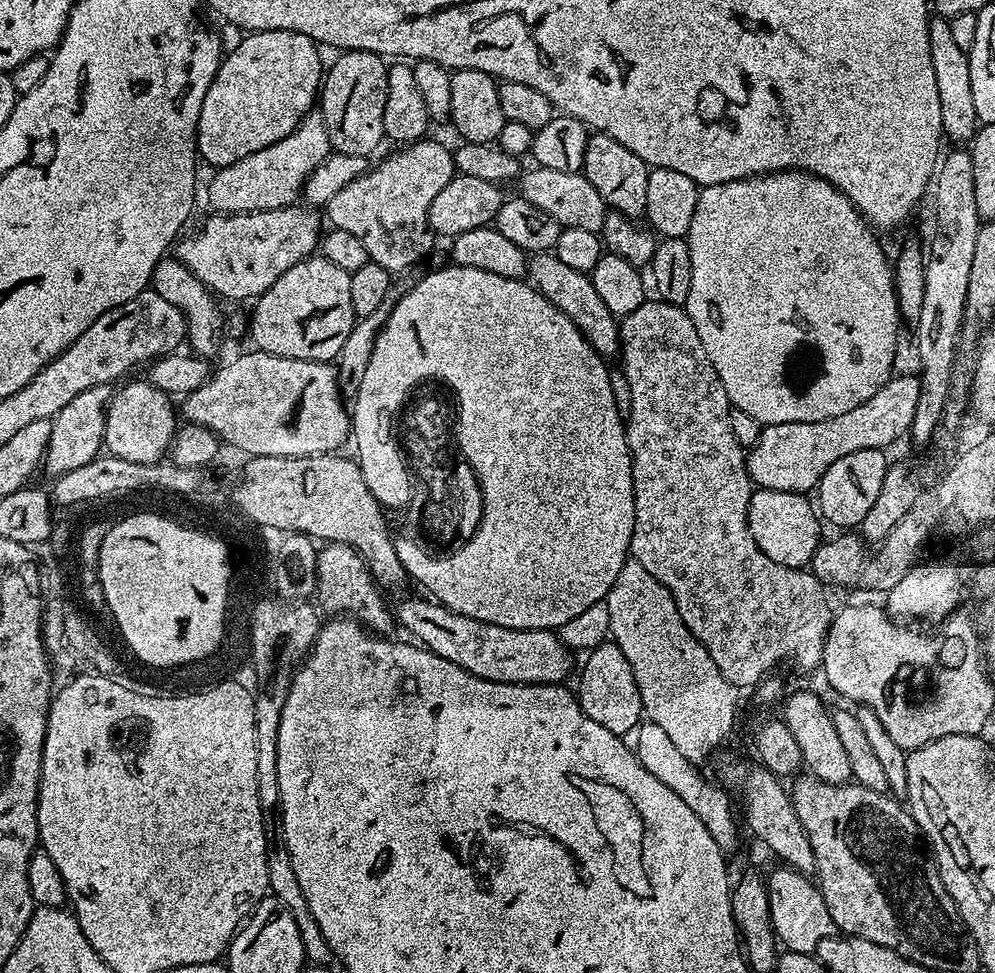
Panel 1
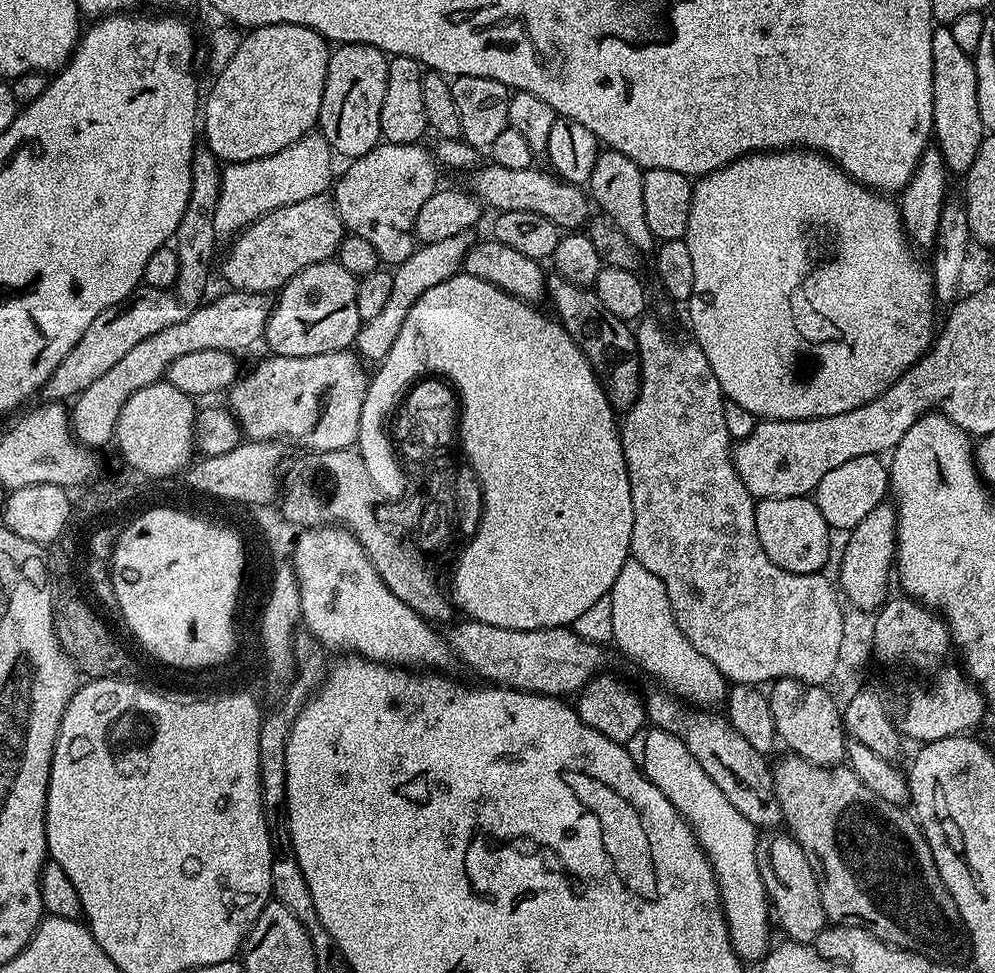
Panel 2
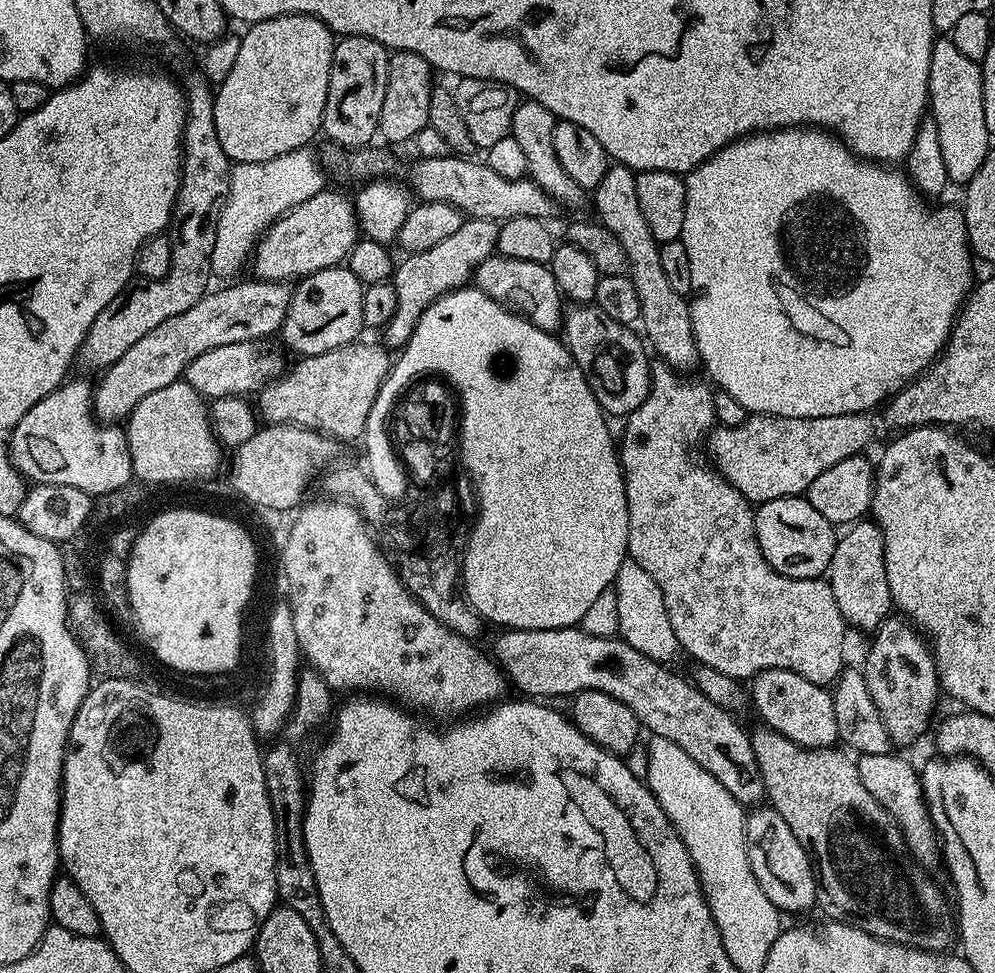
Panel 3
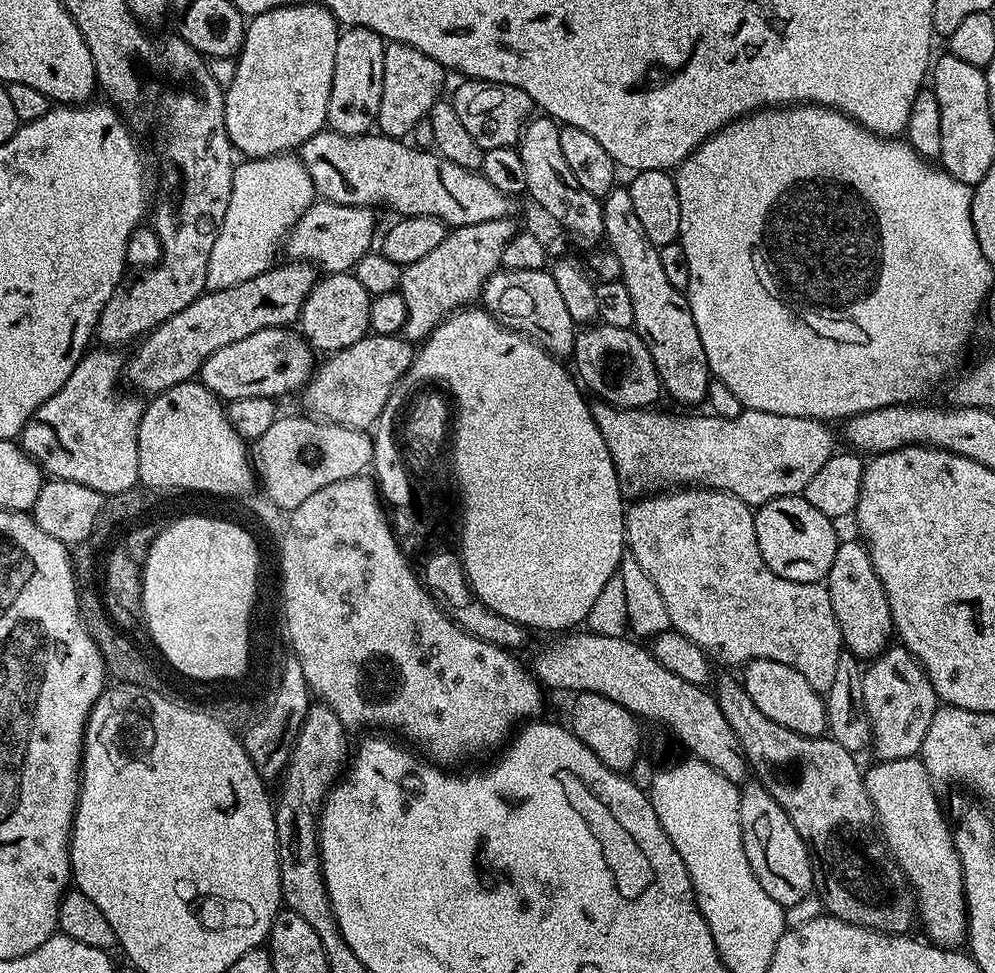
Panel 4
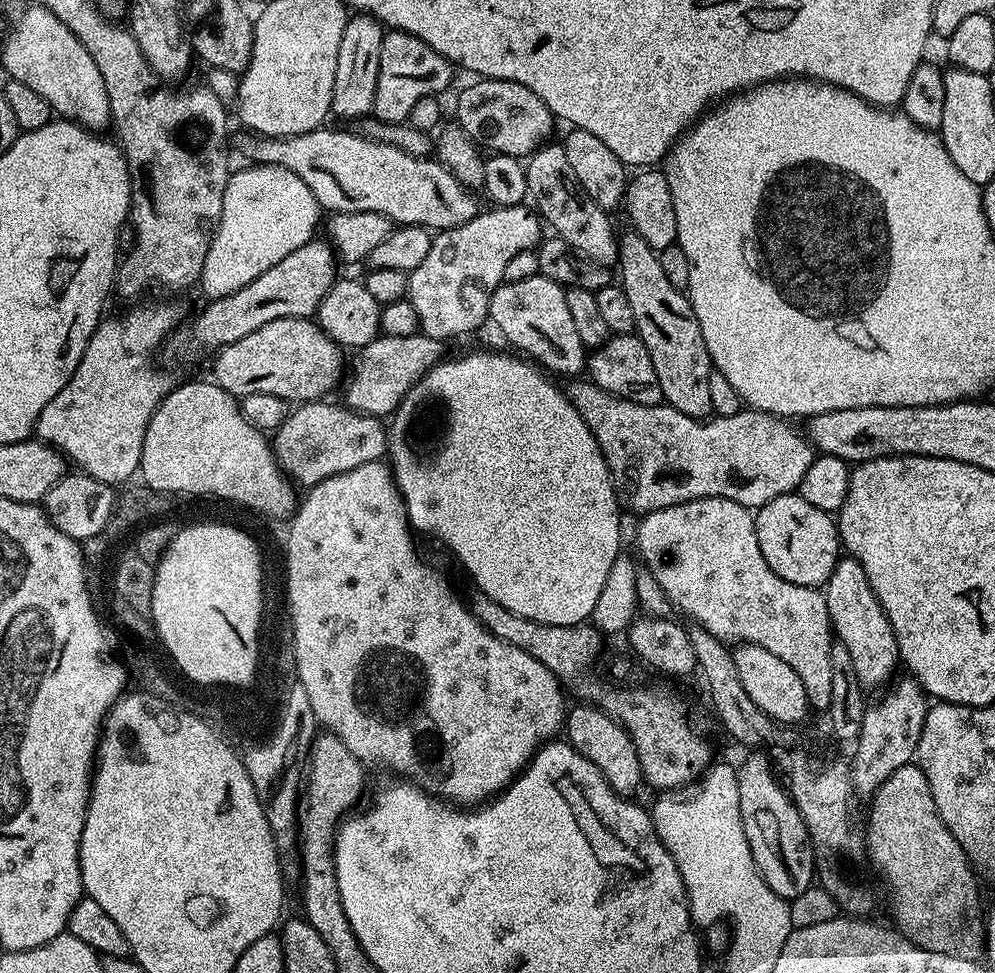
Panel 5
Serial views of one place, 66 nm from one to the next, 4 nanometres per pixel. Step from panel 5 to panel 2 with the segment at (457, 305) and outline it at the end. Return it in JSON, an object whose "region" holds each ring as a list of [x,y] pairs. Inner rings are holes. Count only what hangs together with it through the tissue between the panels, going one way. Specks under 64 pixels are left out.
{"region":[[[467,232],[454,234],[454,238],[446,238],[442,242],[420,244],[405,261],[395,265],[392,272],[394,287],[390,290],[390,299],[377,317],[361,323],[354,345],[355,351],[373,362],[379,361],[387,354],[390,346],[394,346],[394,338],[398,338],[398,330],[402,330],[402,322],[406,322],[406,314],[410,314],[410,306],[418,302],[418,298],[426,289],[438,286],[438,282],[446,282],[451,276],[457,275],[463,269],[464,256],[473,243],[473,237]]]}

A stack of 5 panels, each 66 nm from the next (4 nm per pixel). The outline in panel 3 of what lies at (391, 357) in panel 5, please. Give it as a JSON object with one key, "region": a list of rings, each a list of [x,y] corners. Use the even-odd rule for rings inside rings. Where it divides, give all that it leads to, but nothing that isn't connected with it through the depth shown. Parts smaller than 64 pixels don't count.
{"region":[[[353,342],[346,346],[338,346],[326,354],[297,359],[298,362],[293,368],[291,365],[283,376],[270,381],[266,387],[260,389],[259,419],[268,424],[297,424],[300,428],[313,428],[315,432],[323,432],[325,436],[331,436],[337,442],[359,441],[370,418],[370,406],[374,406],[374,398],[378,398],[378,390],[384,385],[390,367],[390,352],[387,347],[379,343],[360,343]]]}

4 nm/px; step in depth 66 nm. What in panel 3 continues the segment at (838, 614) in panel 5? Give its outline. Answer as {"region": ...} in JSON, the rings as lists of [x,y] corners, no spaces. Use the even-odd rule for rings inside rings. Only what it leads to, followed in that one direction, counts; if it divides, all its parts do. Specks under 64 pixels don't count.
{"region":[[[865,518],[849,527],[848,532],[839,537],[834,546],[834,558],[826,573],[828,584],[834,590],[834,602],[842,614],[845,625],[861,628],[871,634],[893,611],[890,582],[886,582],[886,562],[884,561],[884,536],[880,527]]]}

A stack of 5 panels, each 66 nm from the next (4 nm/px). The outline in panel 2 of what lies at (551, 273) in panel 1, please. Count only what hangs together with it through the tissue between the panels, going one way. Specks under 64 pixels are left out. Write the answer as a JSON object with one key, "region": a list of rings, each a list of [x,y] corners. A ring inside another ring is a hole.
{"region":[[[555,274],[546,280],[546,292],[552,295],[552,304],[556,307],[555,315],[564,329],[574,338],[574,342],[586,354],[590,366],[596,371],[600,385],[612,403],[613,409],[627,410],[636,401],[640,389],[640,355],[636,345],[635,331],[629,321],[614,318],[606,306],[598,299],[598,294],[591,287],[575,284]]]}

